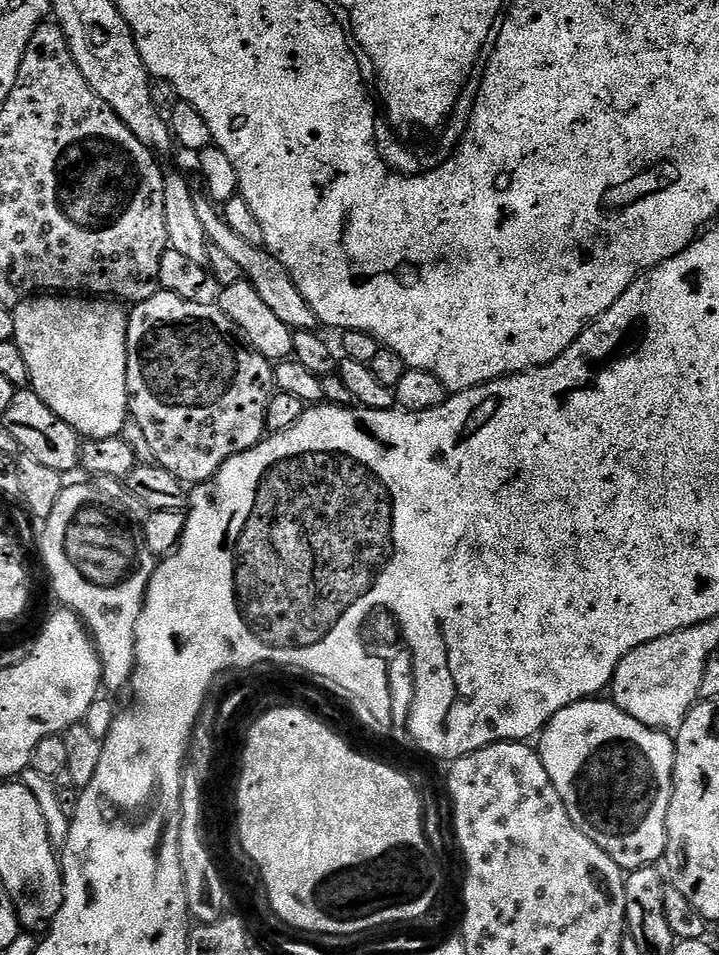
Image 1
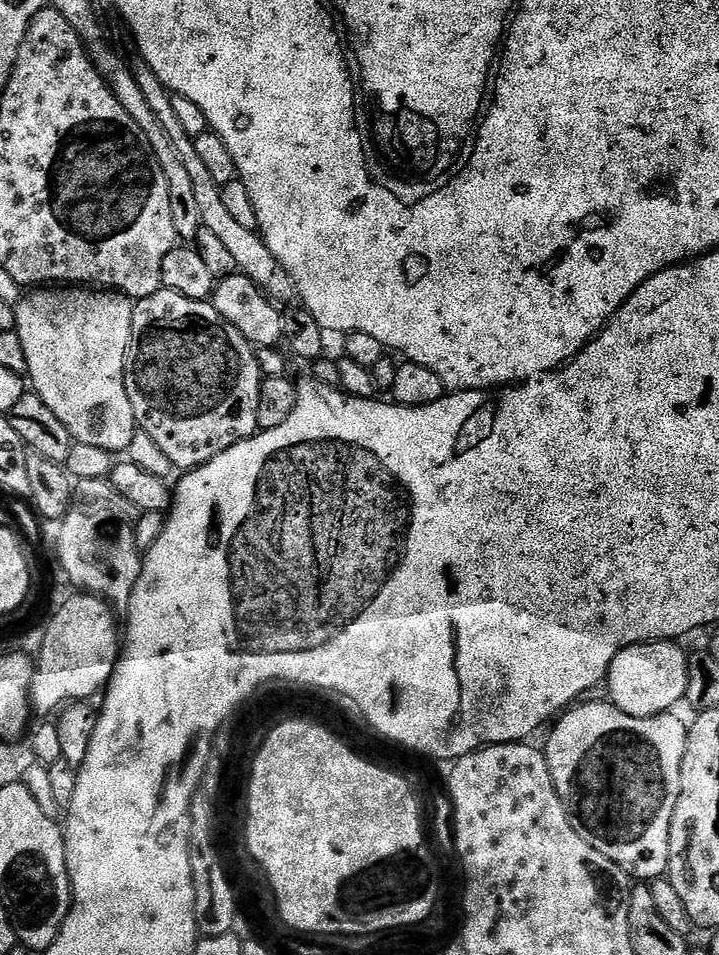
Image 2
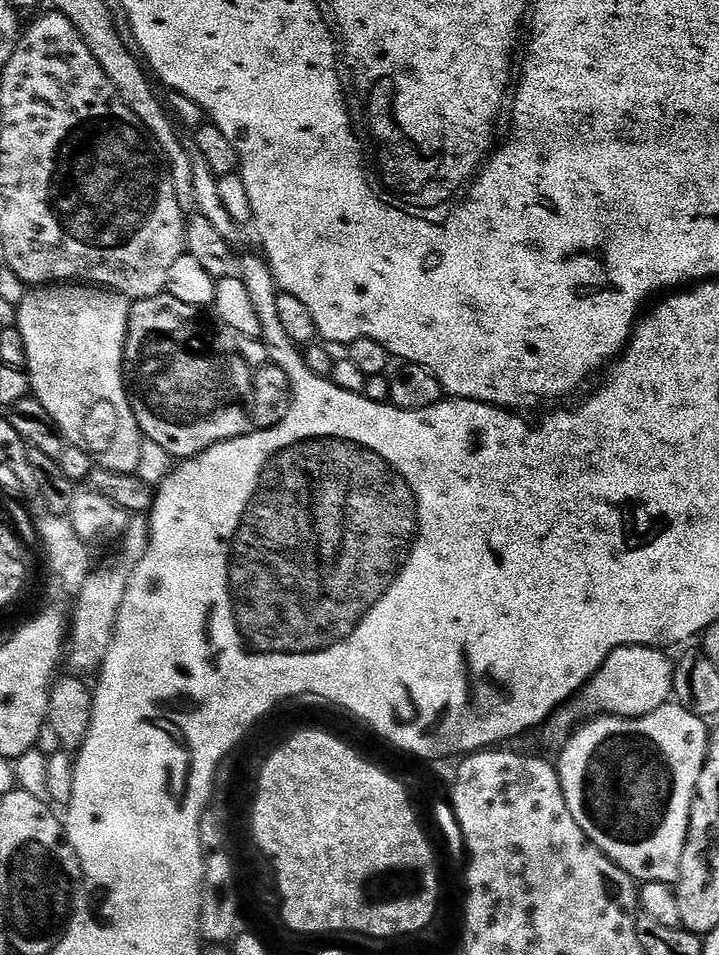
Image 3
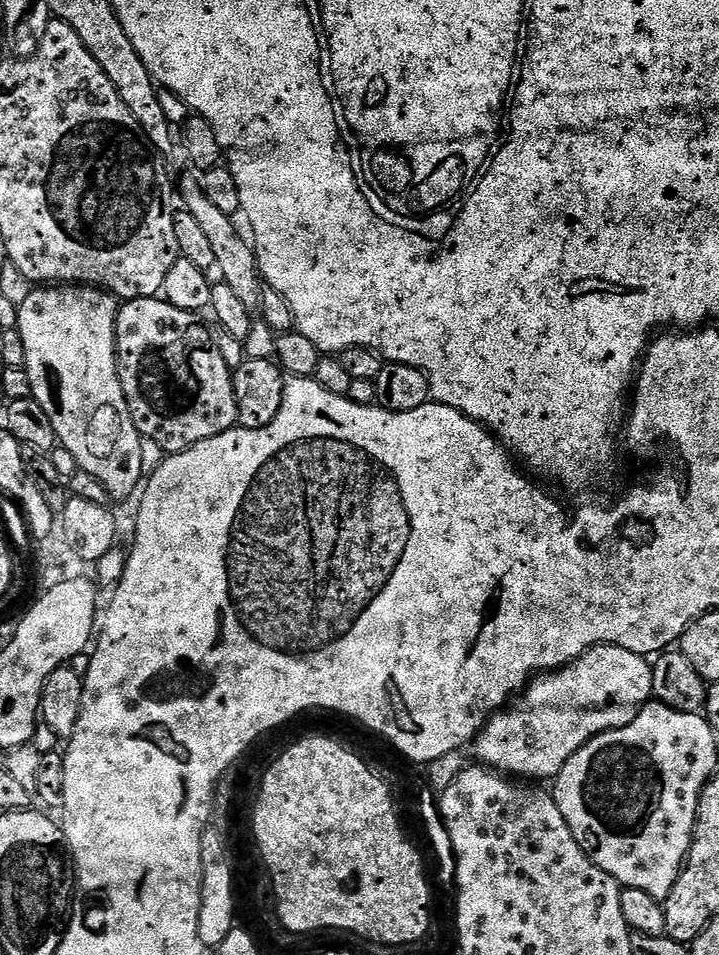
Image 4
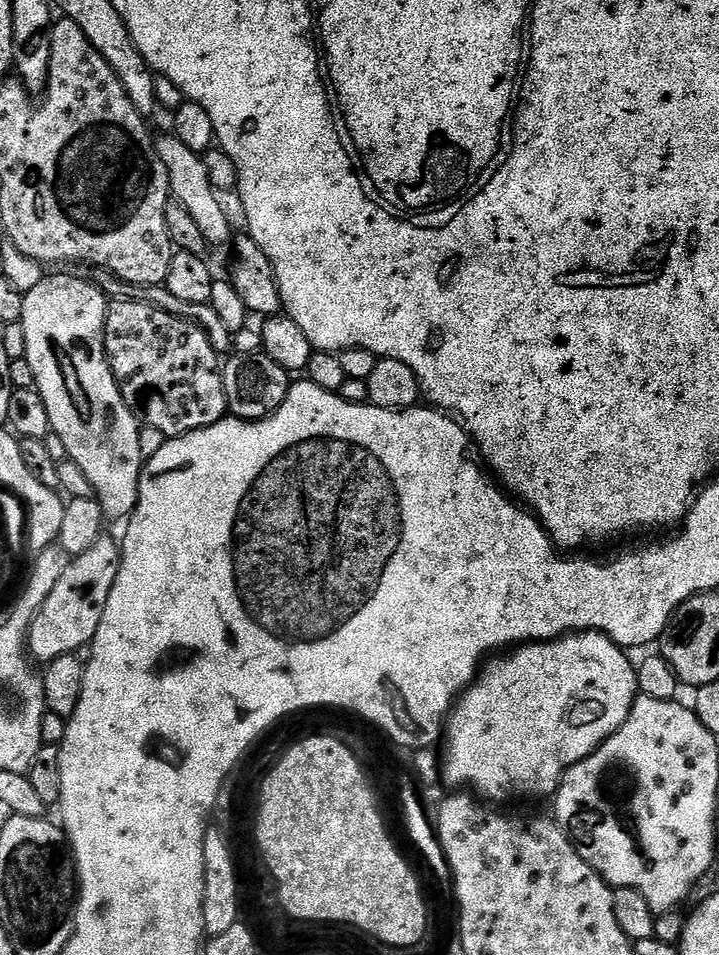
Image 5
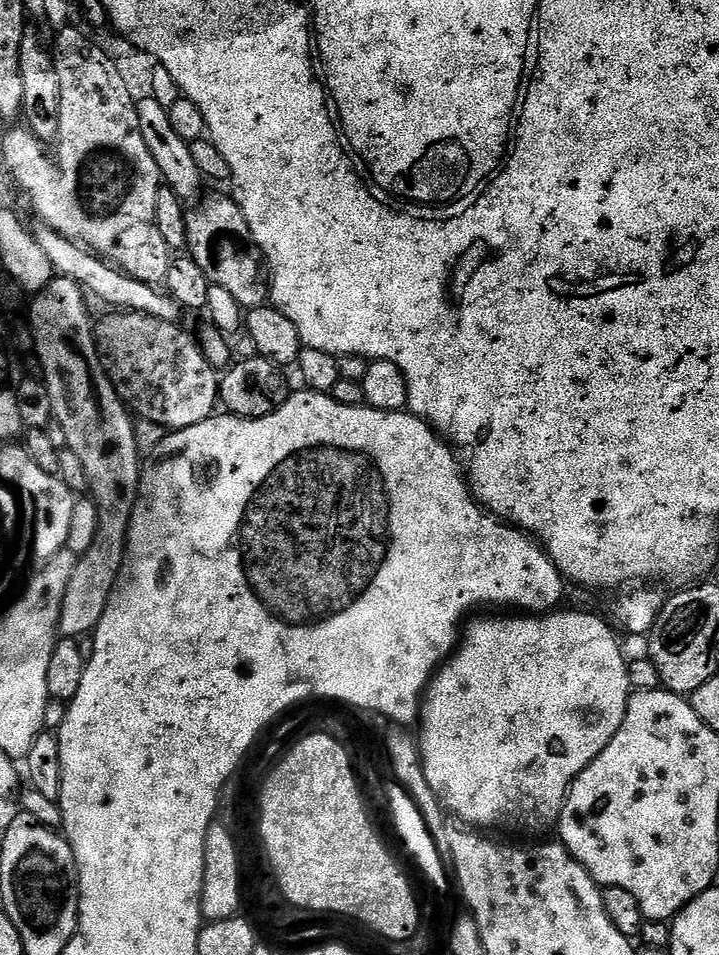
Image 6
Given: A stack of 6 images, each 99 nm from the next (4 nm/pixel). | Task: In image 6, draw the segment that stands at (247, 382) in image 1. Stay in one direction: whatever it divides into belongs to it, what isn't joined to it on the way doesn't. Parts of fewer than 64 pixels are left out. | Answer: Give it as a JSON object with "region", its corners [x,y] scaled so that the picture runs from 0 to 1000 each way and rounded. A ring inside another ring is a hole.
{"region":[[[177,325],[149,329],[131,339],[134,370],[179,432],[232,450],[291,443],[306,423],[306,394],[281,371],[277,355],[256,341],[209,329]]]}

